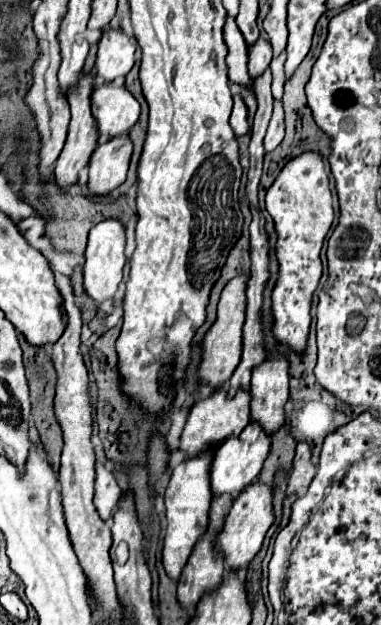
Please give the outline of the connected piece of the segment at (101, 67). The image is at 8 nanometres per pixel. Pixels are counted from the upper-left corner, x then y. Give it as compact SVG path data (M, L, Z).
M106 30L98 44L98 58L96 58L96 80L98 82L112 82L124 78L136 62L136 44L134 40L122 30Z

